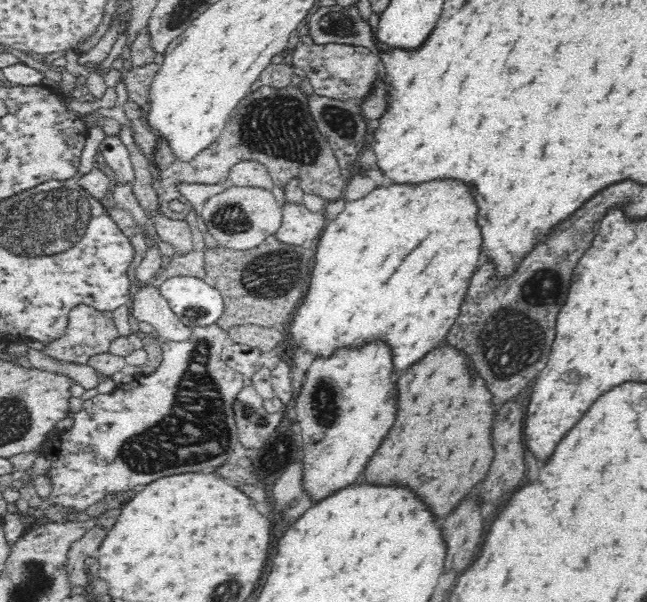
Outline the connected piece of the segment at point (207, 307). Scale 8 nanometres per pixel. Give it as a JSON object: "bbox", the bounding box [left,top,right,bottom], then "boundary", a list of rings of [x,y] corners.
{"bbox":[160,276,224,327],"boundary":[[[173,276],[160,286],[175,315],[189,327],[217,322],[224,308],[221,293],[203,278]]]}

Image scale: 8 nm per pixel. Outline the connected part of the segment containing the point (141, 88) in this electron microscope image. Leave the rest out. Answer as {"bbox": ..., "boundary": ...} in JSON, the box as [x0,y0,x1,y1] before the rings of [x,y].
{"bbox":[113,62,159,107],"boundary":[[[154,62],[138,64],[138,66],[132,64],[132,67],[128,68],[128,70],[122,68],[113,74],[126,86],[129,99],[144,107],[152,74],[158,68],[159,65]]]}

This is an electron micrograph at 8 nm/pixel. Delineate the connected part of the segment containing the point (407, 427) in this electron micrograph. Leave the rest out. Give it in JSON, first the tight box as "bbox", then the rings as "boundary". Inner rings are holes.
{"bbox":[364,348,494,520],"boundary":[[[442,348],[426,356],[422,364],[414,364],[406,376],[400,376],[396,400],[396,426],[390,428],[386,440],[368,462],[368,468],[364,470],[364,482],[376,486],[402,486],[414,492],[428,506],[428,512],[434,518],[444,520],[488,474],[490,462],[494,458],[494,450],[490,448],[490,422],[494,420],[490,394],[486,392],[482,380],[472,376],[466,358],[460,352]],[[424,418],[446,418],[446,426],[418,426],[424,424]]]}

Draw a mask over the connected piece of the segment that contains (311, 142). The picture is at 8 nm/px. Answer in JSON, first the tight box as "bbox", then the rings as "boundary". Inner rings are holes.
{"bbox":[155,84,346,219],"boundary":[[[264,84],[241,100],[217,142],[202,152],[193,163],[178,164],[168,153],[165,144],[162,143],[162,147],[158,148],[155,165],[160,169],[161,180],[156,181],[155,186],[161,196],[162,213],[170,216],[170,219],[186,219],[191,210],[188,199],[178,193],[176,184],[224,183],[234,164],[250,160],[266,167],[276,187],[282,188],[293,178],[298,178],[306,194],[318,194],[330,201],[342,197],[346,186],[337,157],[310,114],[308,94],[296,84],[288,84],[282,88]],[[172,200],[182,202],[184,208],[179,214],[170,212],[168,204]]]}

